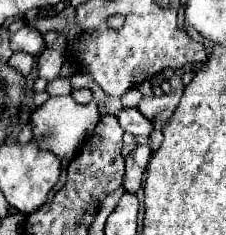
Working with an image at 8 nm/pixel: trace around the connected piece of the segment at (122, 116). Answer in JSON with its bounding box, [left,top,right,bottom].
[116,108,154,136]

